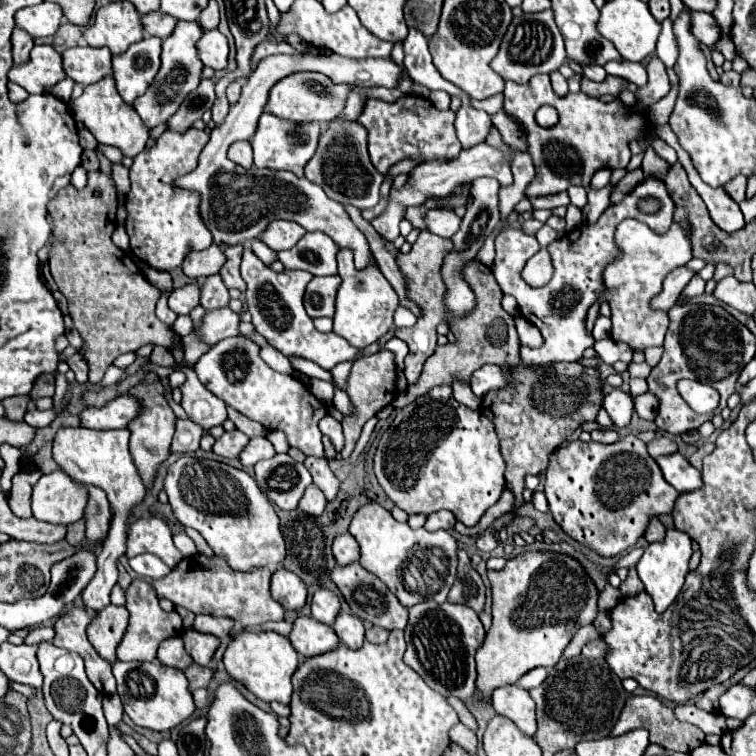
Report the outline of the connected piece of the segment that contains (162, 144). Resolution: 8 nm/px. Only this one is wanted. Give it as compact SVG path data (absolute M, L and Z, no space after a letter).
M194 127L182 135L166 131L152 149L136 155L130 167L132 189L126 195L128 217L124 227L130 235L132 253L158 271L172 271L182 265L190 251L212 245L212 233L200 215L200 193L174 185L176 179L196 169L198 157L208 141L208 133Z

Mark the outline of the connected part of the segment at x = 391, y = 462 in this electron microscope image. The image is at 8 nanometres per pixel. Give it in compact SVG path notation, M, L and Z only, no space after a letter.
M440 385L404 407L382 433L374 473L386 495L406 513L430 515L448 509L472 527L504 491L504 459L492 421L452 397L452 387Z

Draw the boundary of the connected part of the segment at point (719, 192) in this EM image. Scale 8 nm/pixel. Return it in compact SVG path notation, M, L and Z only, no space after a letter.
M694 171L688 173L688 177L690 177L692 187L694 187L694 189L698 191L698 195L704 199L704 203L706 203L706 207L708 207L708 211L710 211L712 221L714 221L720 229L724 229L724 231L728 231L728 233L742 229L742 225L746 223L746 221L744 221L744 215L742 215L738 203L736 203L734 199L730 199L730 195L728 195L724 189L712 189L712 187L708 187Z

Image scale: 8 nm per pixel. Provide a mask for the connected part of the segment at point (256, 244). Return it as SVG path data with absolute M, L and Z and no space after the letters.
M258 237L252 239L252 251L254 251L254 253L256 253L264 263L270 263L272 259L276 259L276 253L274 253L268 245L264 245Z

